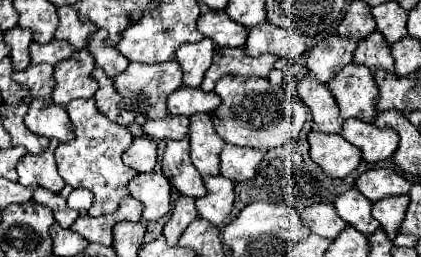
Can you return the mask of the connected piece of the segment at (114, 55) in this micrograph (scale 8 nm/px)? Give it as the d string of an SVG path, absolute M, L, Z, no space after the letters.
M99 29L95 33L95 37L89 39L87 49L89 49L89 53L93 53L97 67L103 67L107 77L117 77L119 73L123 73L127 69L129 61L115 47L105 45L105 39L107 39L105 29Z

